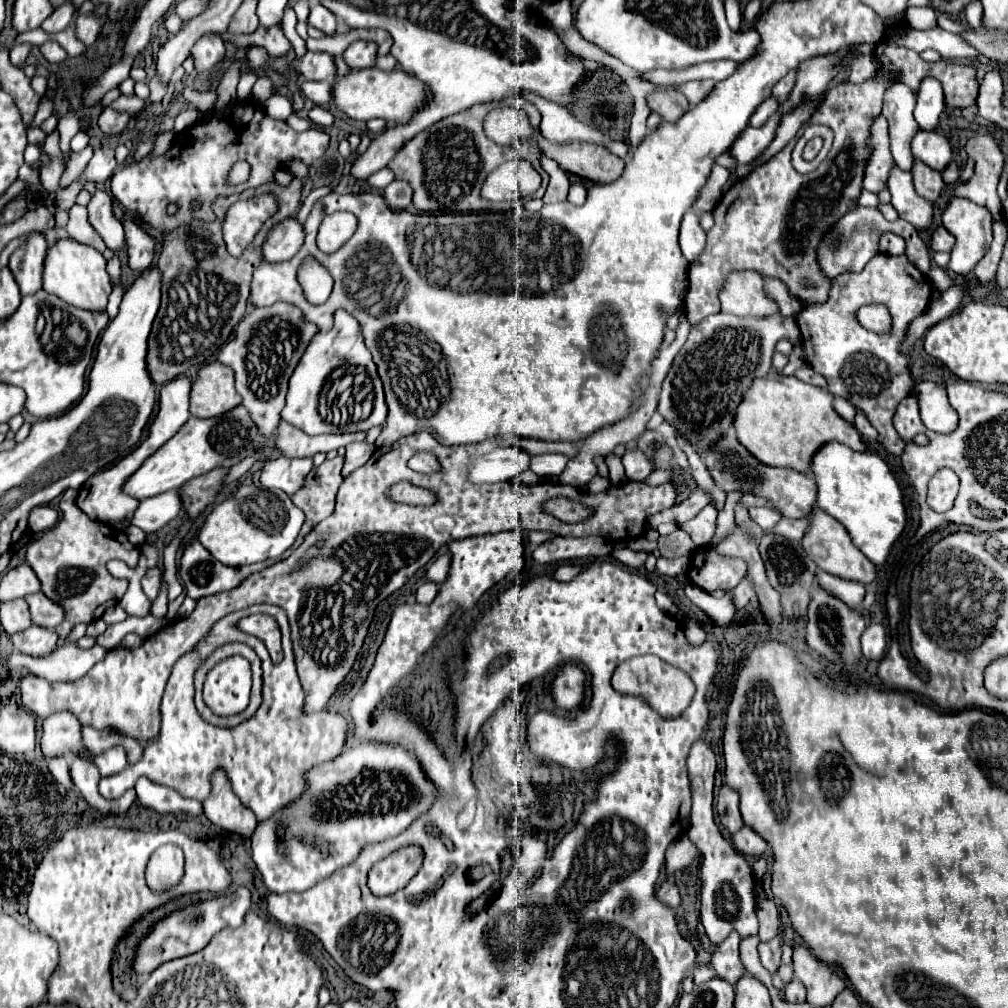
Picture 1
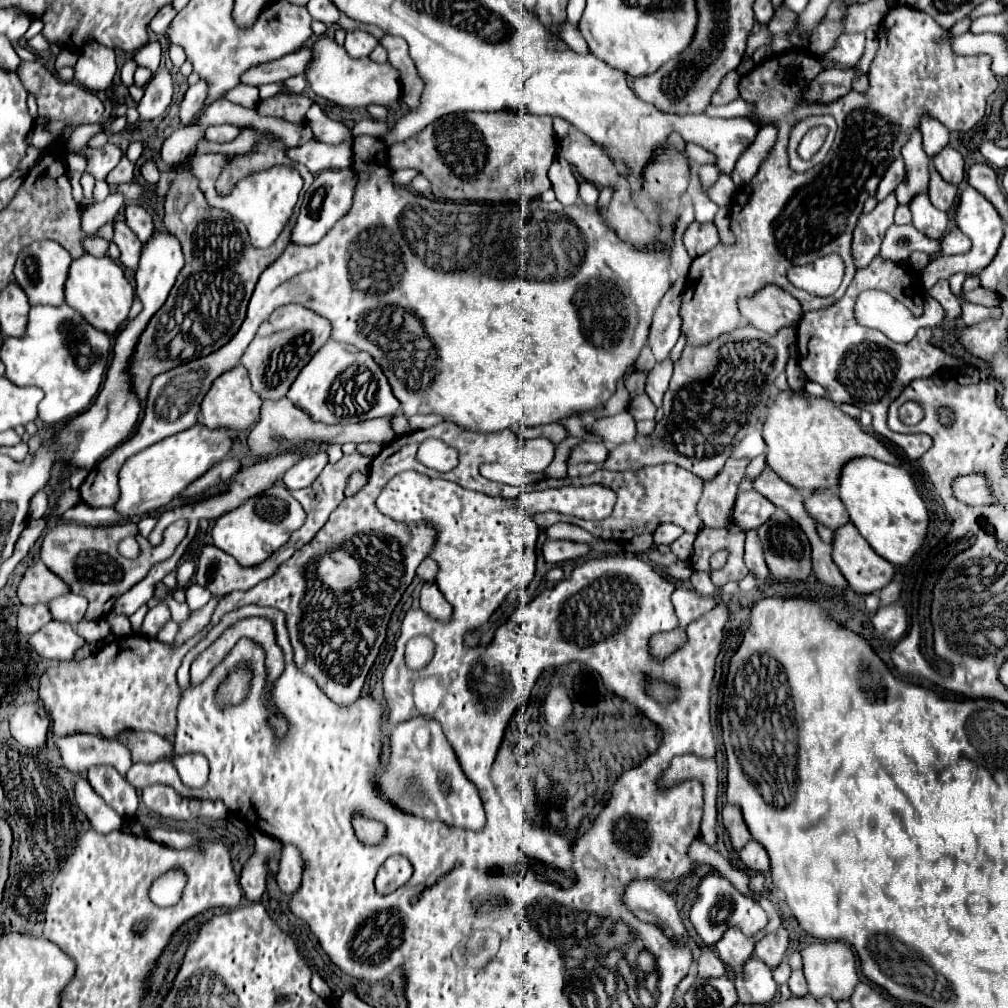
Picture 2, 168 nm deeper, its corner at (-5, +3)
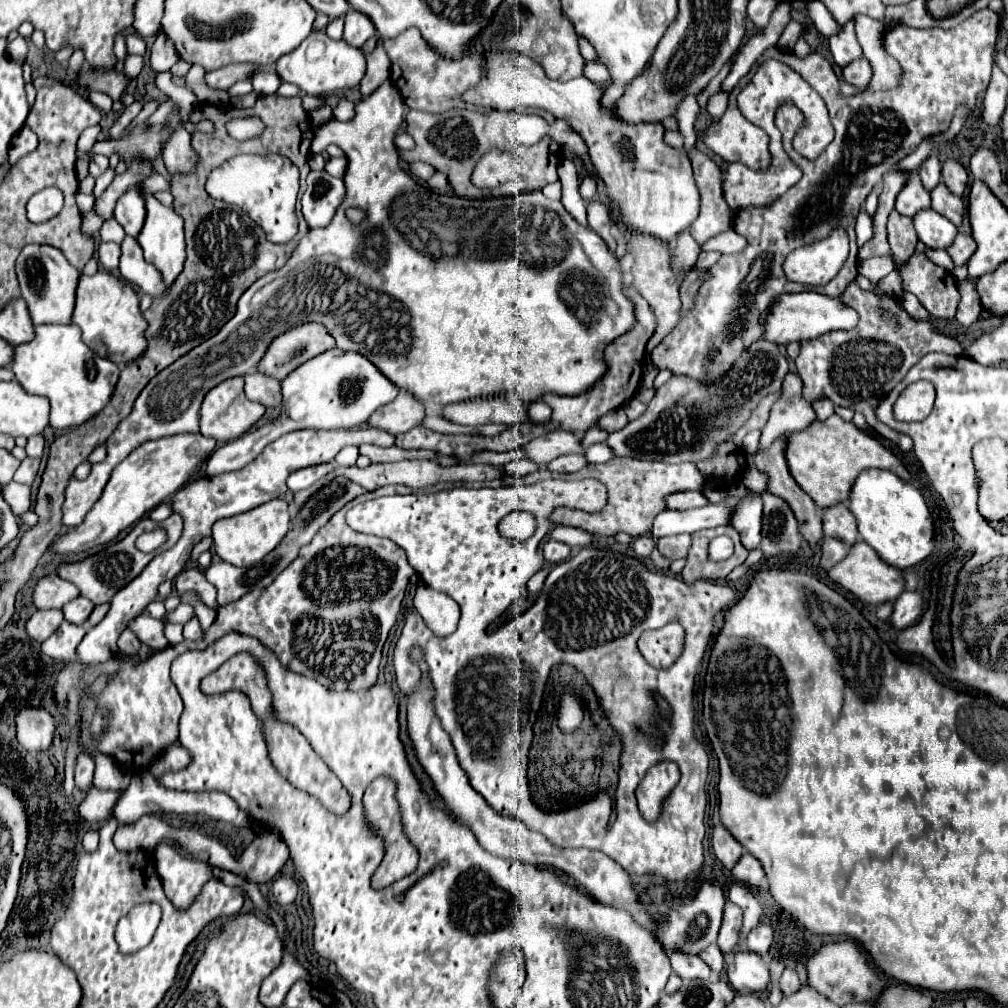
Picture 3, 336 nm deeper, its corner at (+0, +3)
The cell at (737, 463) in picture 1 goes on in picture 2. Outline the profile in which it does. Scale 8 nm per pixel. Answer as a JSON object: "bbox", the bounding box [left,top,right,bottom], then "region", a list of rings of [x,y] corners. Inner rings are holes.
{"bbox":[805,489,851,531],"region":[[[825,489],[825,491],[815,491],[809,493],[809,497],[805,499],[807,511],[827,529],[837,531],[839,527],[847,525],[851,521],[843,501],[839,499],[839,495],[835,495],[833,491]]]}

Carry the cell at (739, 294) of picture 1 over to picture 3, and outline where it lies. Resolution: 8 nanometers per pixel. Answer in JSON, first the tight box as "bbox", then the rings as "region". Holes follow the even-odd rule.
{"bbox":[764,291,858,345],"region":[[[804,291],[794,295],[778,295],[774,297],[772,305],[766,311],[766,329],[764,339],[772,341],[776,345],[786,345],[792,341],[802,339],[814,339],[828,331],[836,329],[854,329],[858,323],[858,313],[854,309],[848,309],[840,299],[832,299],[826,295],[820,295],[816,291]]]}

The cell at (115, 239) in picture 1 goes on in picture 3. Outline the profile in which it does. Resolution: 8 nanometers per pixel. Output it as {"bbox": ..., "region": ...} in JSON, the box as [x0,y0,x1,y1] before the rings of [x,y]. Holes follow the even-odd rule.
{"bbox":[118,235,166,297],"region":[[[126,235],[120,247],[122,247],[122,255],[120,255],[118,271],[122,279],[132,285],[138,285],[150,297],[160,297],[166,291],[166,287],[162,285],[160,273],[156,273],[156,267],[144,261],[142,249],[136,237]]]}

